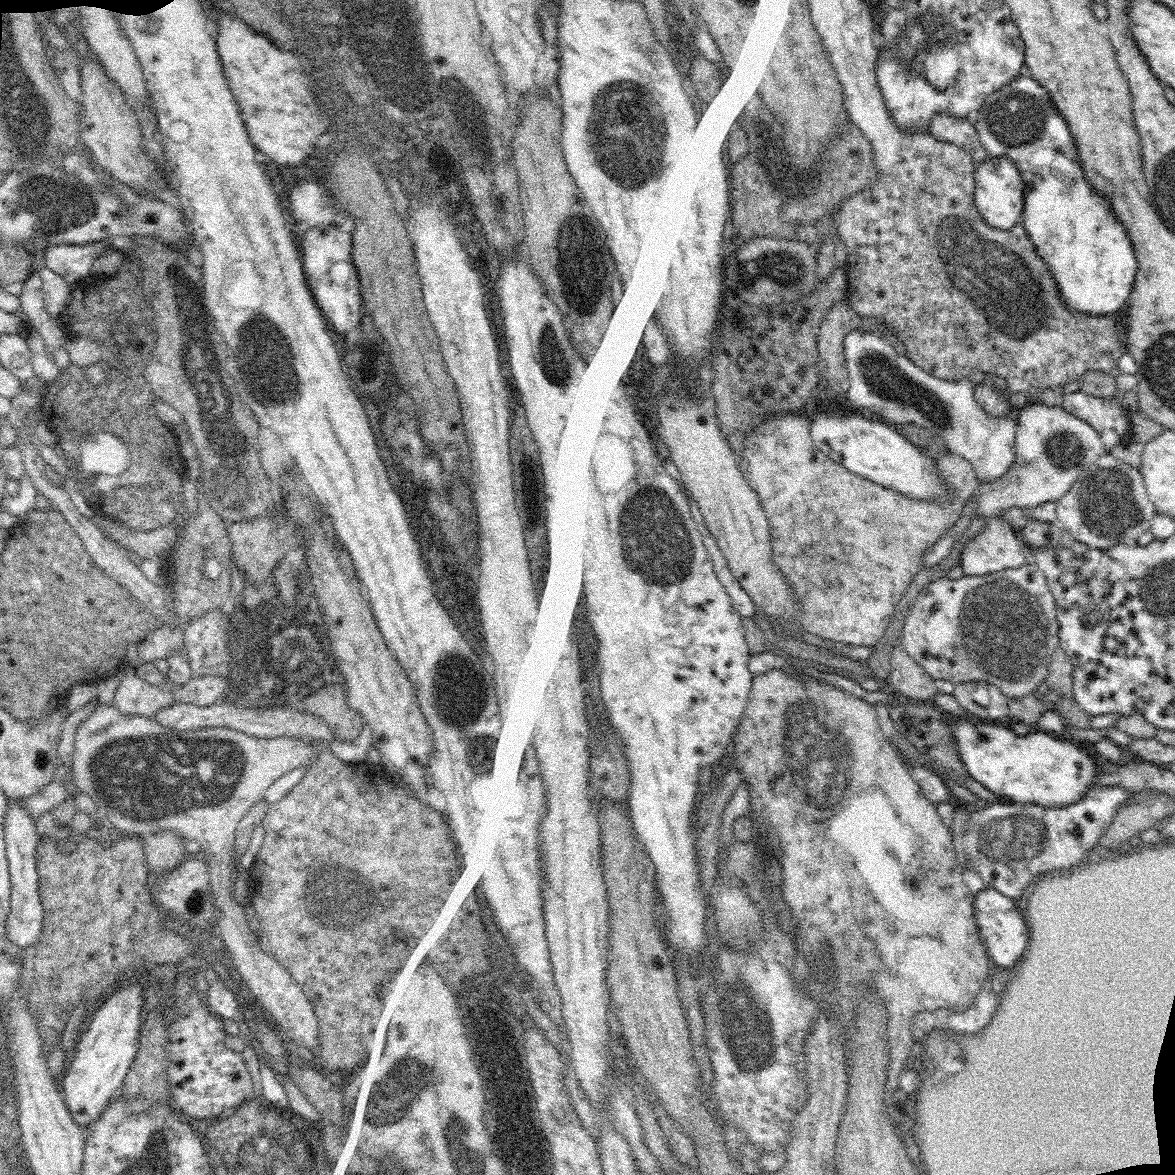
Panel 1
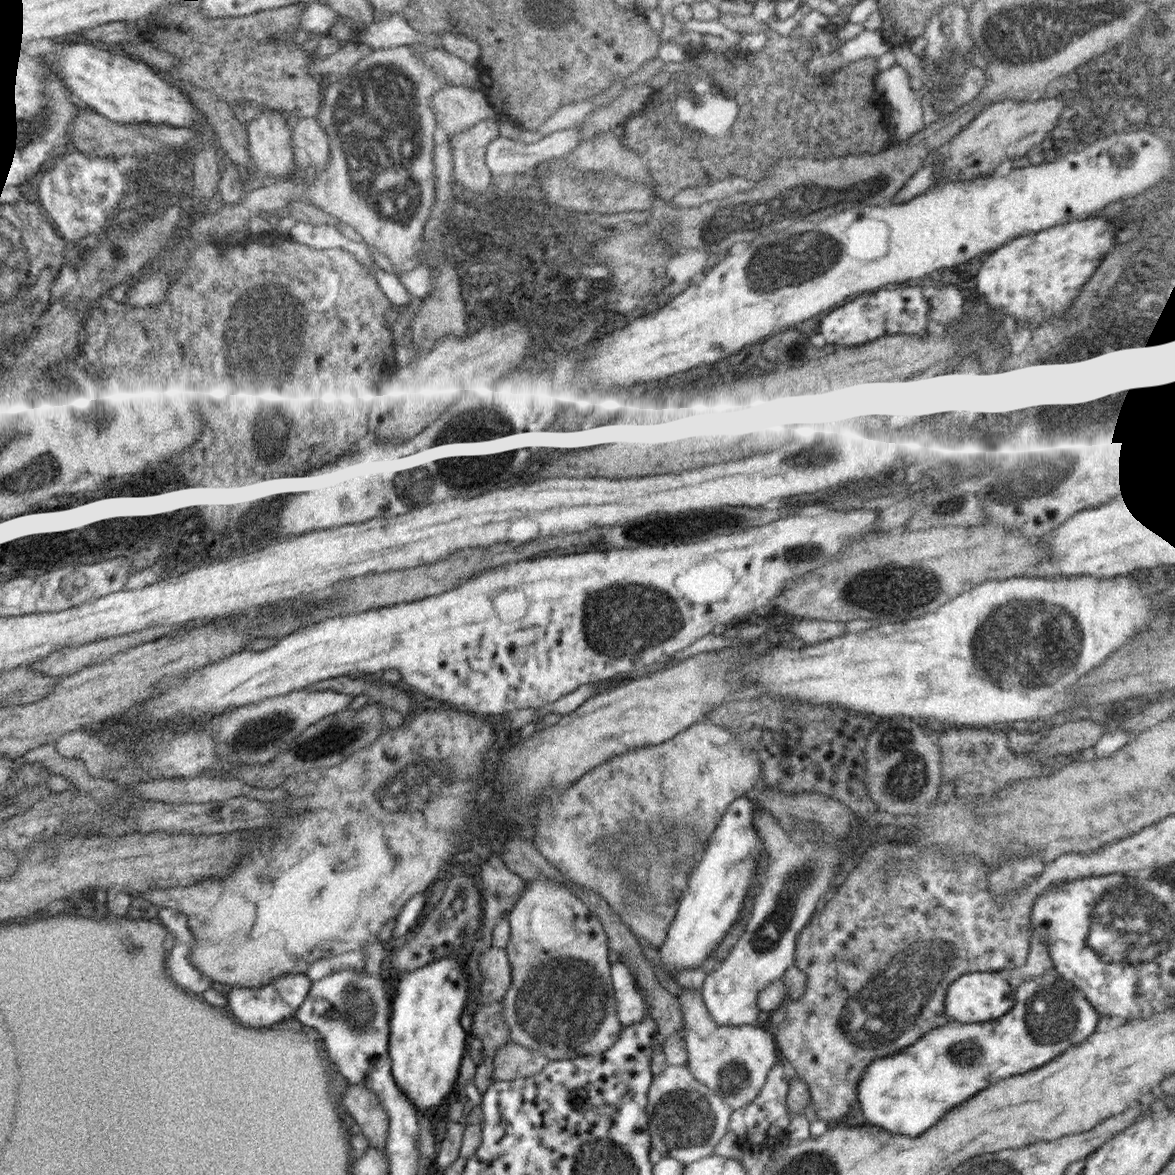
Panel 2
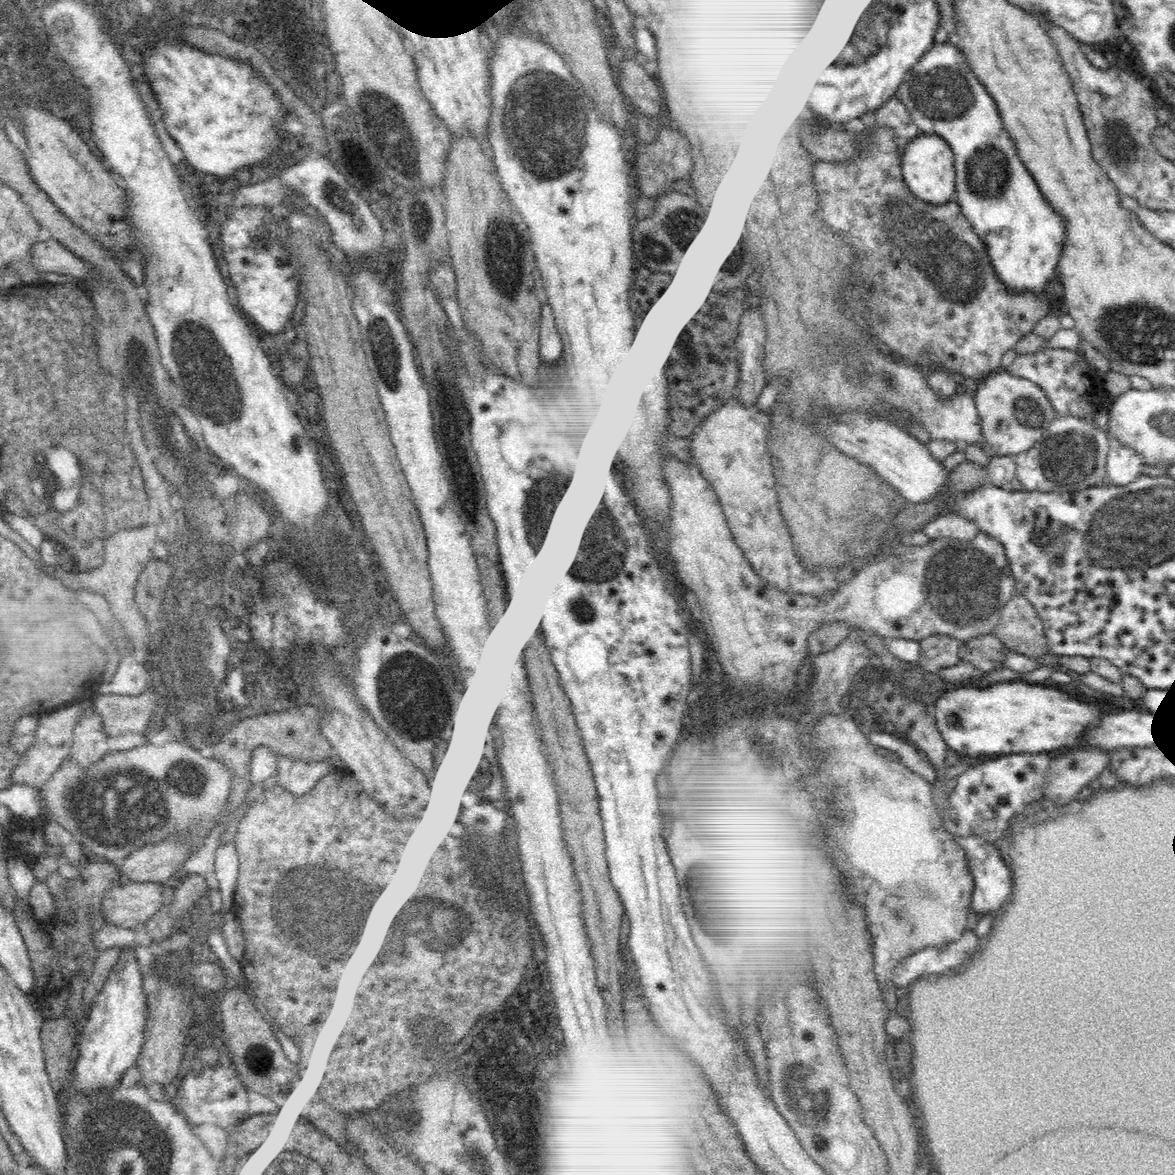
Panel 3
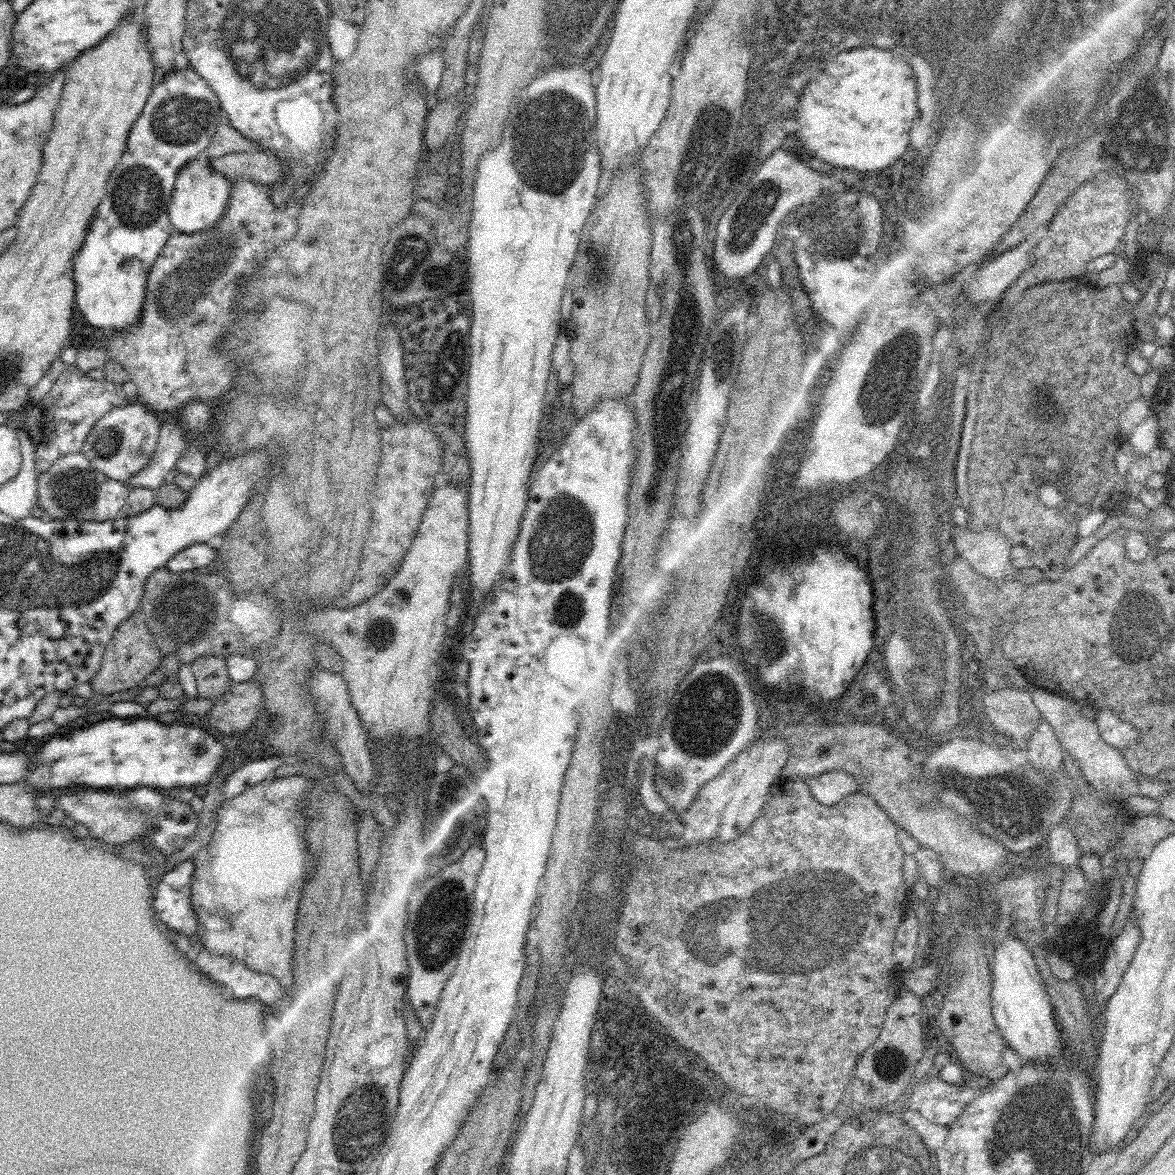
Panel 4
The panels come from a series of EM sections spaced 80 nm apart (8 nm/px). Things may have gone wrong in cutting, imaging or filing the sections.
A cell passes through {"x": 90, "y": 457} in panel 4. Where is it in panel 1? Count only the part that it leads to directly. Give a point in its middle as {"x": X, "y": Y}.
{"x": 1051, "y": 450}

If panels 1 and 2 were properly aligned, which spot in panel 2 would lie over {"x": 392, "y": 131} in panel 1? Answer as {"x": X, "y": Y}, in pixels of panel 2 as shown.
{"x": 1011, "y": 363}

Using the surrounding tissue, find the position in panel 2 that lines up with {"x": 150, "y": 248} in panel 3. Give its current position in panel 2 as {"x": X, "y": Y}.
{"x": 909, "y": 220}

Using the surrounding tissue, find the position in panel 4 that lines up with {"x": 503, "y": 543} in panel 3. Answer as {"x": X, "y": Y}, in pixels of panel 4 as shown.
{"x": 617, "y": 554}

